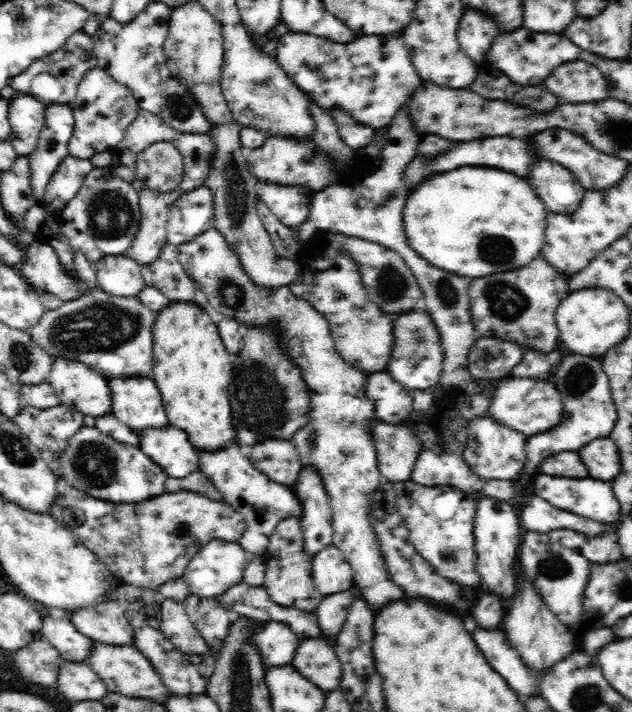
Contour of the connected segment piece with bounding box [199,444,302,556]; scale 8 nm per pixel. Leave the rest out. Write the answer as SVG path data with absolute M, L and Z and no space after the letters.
M237 444L215 451L199 451L199 470L220 491L222 500L244 517L246 528L238 543L248 556L264 554L271 534L284 517L301 518L301 502L292 489L271 482L268 476L252 465L248 456L240 453Z

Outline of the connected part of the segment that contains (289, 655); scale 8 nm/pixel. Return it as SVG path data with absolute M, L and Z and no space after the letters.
M266 621L252 629L250 641L258 647L267 667L291 664L300 639L284 623Z

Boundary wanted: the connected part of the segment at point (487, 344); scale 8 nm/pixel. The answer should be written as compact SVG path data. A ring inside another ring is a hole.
M479 337L468 358L469 372L477 379L502 379L522 360L524 349L496 337Z

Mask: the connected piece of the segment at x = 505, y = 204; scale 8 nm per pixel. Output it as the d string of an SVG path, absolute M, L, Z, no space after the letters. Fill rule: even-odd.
M462 166L458 170L432 176L410 191L403 208L403 227L408 246L418 256L442 270L475 279L526 266L541 255L547 212L547 206L526 177L514 176L508 171Z

